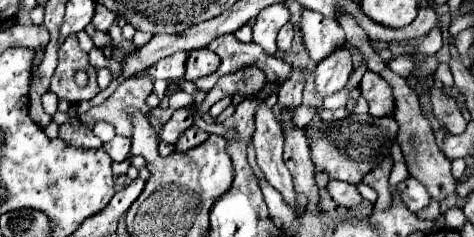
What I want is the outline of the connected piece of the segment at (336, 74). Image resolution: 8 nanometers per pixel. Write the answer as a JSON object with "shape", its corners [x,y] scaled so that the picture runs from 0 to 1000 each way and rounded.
{"shape":[[[730,198],[713,207],[700,241],[684,249],[667,283],[667,333],[662,333],[667,392],[679,409],[713,392],[730,359],[743,291],[747,291],[743,283],[743,224]]]}

